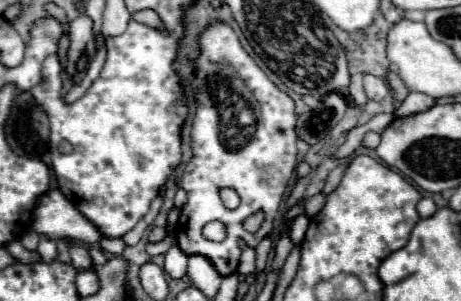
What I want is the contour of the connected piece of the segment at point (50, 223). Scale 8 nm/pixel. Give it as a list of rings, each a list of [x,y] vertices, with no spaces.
[[[57,188],[39,198],[33,212],[33,230],[47,234],[53,240],[69,238],[91,244],[101,238],[99,230]]]

